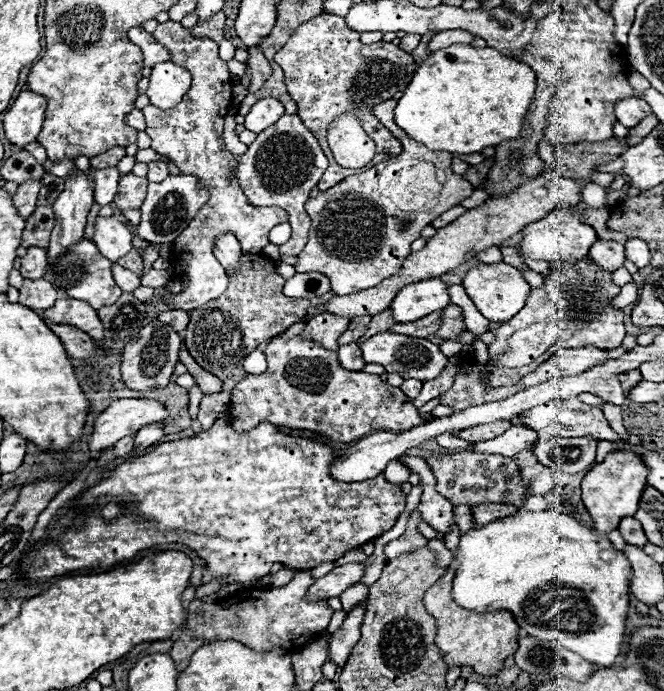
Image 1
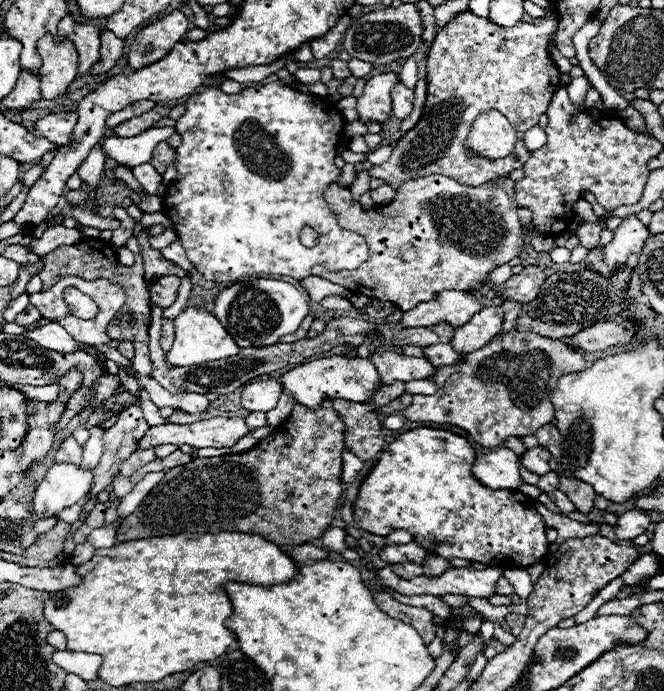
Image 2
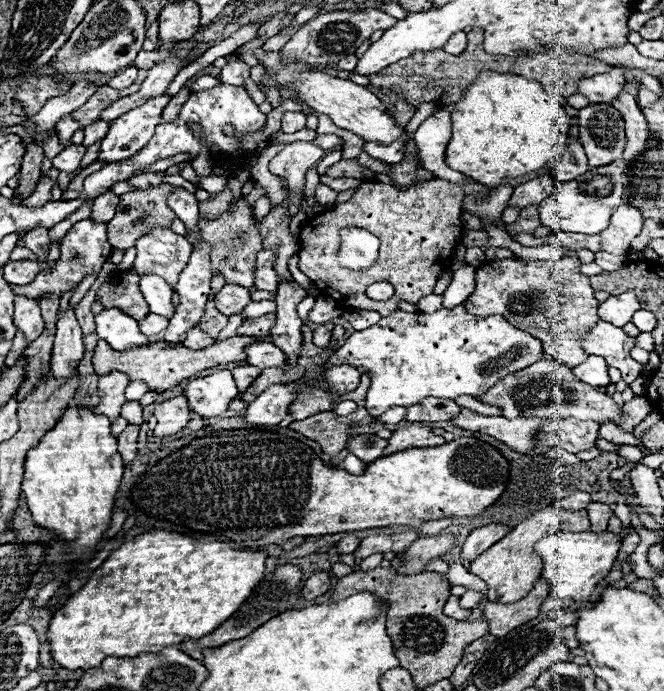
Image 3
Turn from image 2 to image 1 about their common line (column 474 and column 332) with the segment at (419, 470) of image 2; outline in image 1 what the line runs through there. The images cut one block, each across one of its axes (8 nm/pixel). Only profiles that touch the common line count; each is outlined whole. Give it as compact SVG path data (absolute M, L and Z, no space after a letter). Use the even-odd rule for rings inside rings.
M216 420L208 432L160 444L150 454L136 456L114 468L108 478L88 488L78 502L88 504L98 498L98 506L102 506L106 504L106 498L126 500L130 496L136 502L142 502L142 506L132 506L128 514L112 520L110 524L100 520L96 512L88 512L88 524L82 530L68 530L60 540L56 540L56 544L42 544L30 550L20 564L20 570L24 572L22 576L28 582L46 582L52 576L62 576L76 568L112 566L120 560L132 558L144 548L164 542L180 542L206 562L202 584L226 576L222 586L232 582L250 586L252 580L266 576L270 566L276 562L294 570L312 570L322 562L334 562L346 552L388 532L406 506L400 484L388 484L382 474L350 484L334 480L330 476L330 464L334 458L334 450L326 444L288 436L268 422L258 424L248 432L234 432L230 422Z

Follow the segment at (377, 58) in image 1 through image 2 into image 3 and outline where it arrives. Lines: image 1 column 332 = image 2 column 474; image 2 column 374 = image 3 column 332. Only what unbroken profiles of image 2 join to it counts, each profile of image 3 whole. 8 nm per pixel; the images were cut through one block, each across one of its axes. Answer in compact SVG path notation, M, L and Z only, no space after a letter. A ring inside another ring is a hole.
M352 158L352 160L340 160L338 164L330 166L328 176L332 178L360 178L360 180L368 180L368 178L374 178L374 172L360 166L358 164L358 158Z

